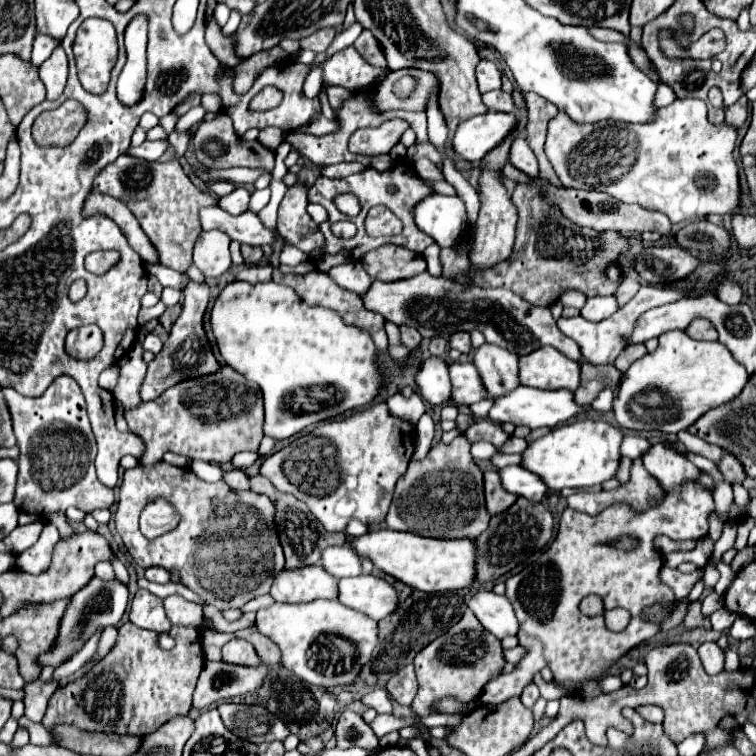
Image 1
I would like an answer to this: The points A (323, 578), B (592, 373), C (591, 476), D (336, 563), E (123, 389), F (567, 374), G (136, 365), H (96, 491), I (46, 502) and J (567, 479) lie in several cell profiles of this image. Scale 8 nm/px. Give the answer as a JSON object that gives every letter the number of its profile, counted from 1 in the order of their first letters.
{"A":1,"B":2,"C":3,"D":4,"E":5,"F":6,"G":5,"H":7,"I":7,"J":3}

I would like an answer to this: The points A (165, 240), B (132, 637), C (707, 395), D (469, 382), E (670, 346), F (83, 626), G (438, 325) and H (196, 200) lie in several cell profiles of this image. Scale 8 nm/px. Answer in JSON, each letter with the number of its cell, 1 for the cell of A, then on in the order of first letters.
{"A":1,"B":2,"C":3,"D":4,"E":3,"F":5,"G":6,"H":1}

